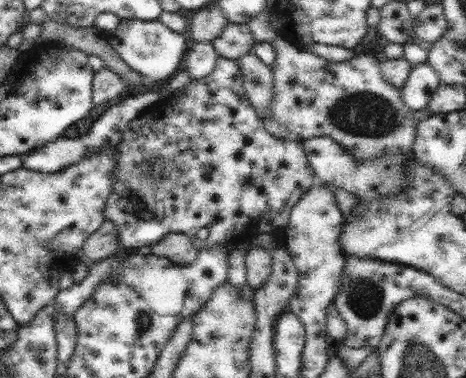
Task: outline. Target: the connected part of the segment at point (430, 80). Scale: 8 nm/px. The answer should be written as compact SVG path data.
M428 61L414 64L408 80L401 88L402 99L408 105L408 109L417 112L428 106L432 94L440 84L440 75L436 75L436 69Z

